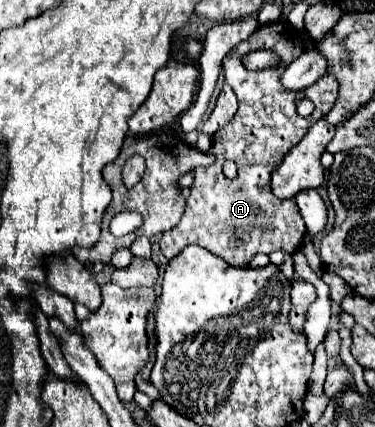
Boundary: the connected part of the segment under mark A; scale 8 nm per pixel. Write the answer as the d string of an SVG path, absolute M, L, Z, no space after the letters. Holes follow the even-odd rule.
M278 20L260 26L246 42L240 42L224 58L222 68L226 74L226 82L234 88L240 108L234 118L213 136L212 148L208 152L215 156L214 166L194 170L194 184L190 186L186 212L180 224L162 234L160 250L168 260L176 258L186 246L198 244L224 258L230 266L246 268L258 252L270 254L274 250L284 250L286 254L294 254L302 246L306 226L302 222L296 200L276 198L270 188L270 174L276 166L280 166L286 152L302 140L306 130L334 108L334 102L338 98L336 78L332 74L325 75L305 90L305 96L316 104L316 110L308 118L298 116L294 102L298 96L304 96L304 92L286 94L286 90L282 90L280 78L282 68L286 68L304 50L304 38L290 24ZM260 48L280 54L280 66L258 72L247 70L242 64L242 57ZM224 160L234 160L238 164L236 180L228 180L222 174Z

